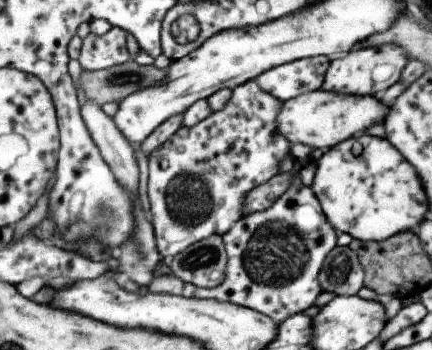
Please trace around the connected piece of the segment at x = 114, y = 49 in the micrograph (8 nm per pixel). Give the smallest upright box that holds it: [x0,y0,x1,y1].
[78,27,129,71]

